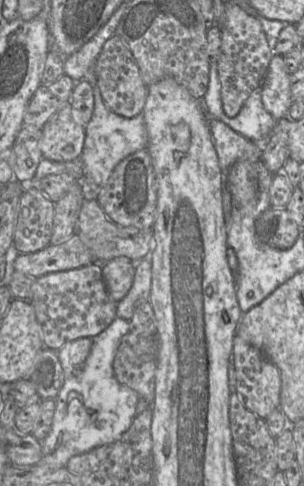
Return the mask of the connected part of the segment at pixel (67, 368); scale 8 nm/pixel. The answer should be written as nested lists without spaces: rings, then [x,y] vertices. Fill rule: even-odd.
[[[116,317],[112,323],[94,338],[83,337],[65,343],[57,350],[58,359],[64,371],[64,384],[55,397],[52,427],[48,436],[41,441],[42,459],[38,464],[50,468],[65,467],[75,455],[88,452],[98,446],[111,445],[131,426],[136,416],[139,395],[119,383],[114,375],[113,360],[122,337],[129,330],[129,321]]]

